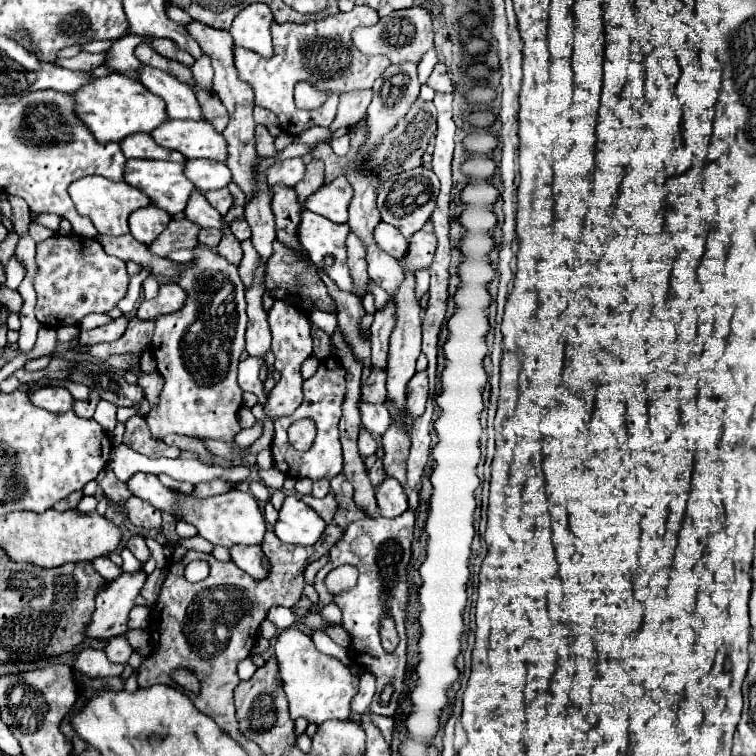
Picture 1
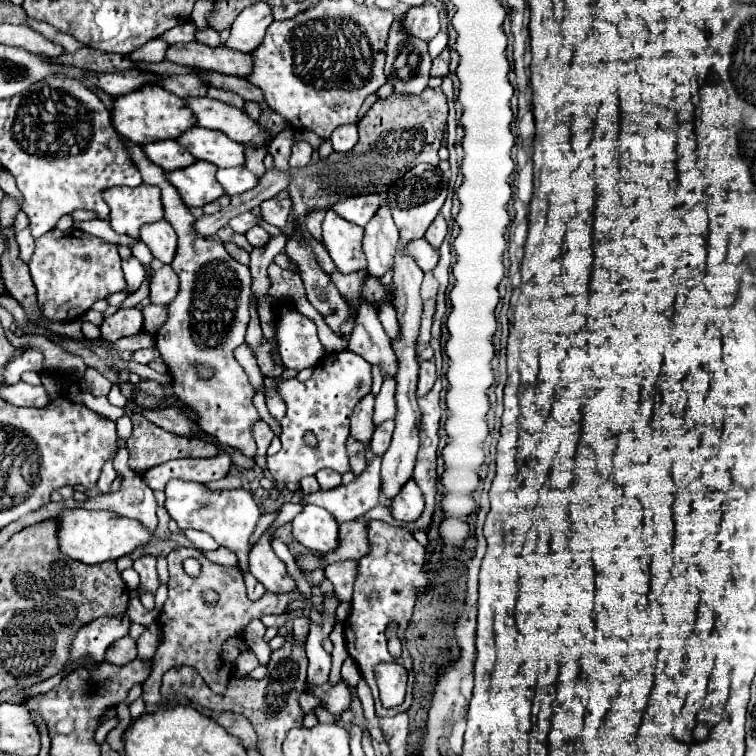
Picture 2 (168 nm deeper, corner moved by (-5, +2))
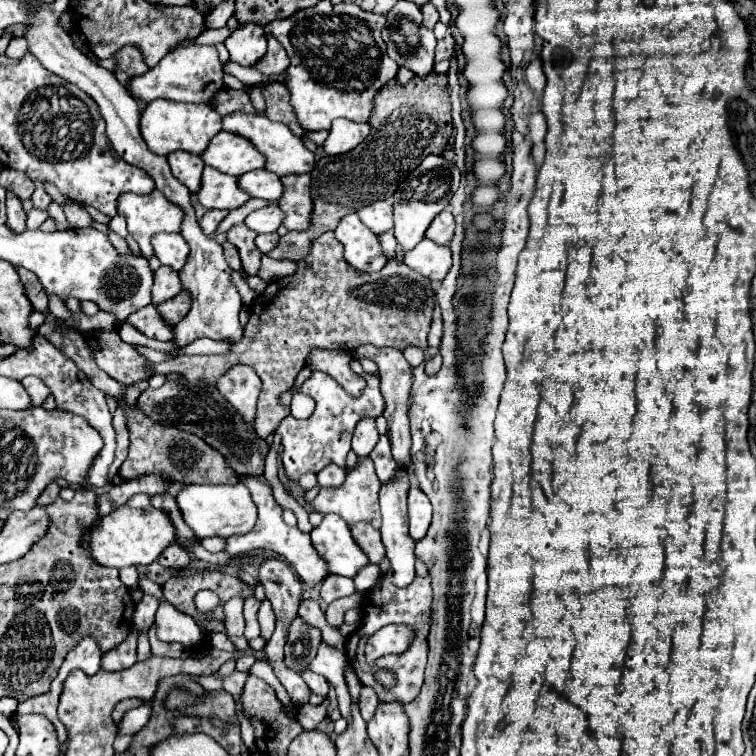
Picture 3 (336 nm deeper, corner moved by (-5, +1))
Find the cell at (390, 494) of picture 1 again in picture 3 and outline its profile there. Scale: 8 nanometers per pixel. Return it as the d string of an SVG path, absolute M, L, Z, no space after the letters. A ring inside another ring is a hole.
M412 485L408 491L408 521L410 521L410 535L414 539L424 537L432 519L432 505L428 497L422 493L418 485Z

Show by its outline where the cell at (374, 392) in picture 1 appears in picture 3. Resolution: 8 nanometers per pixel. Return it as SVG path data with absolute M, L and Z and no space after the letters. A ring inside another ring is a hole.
M362 417L354 429L354 437L352 437L352 451L358 457L368 457L368 453L372 451L372 447L378 441L378 429L372 417Z

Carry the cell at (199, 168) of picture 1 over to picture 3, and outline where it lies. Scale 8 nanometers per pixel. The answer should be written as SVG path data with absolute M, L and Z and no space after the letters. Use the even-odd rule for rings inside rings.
M256 169L240 175L238 187L244 189L250 197L260 197L270 201L278 201L282 197L280 177L276 177L274 173L268 173L266 169Z

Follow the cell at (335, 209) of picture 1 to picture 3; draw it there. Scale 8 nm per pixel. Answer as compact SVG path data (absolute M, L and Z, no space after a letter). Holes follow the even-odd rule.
M382 199L382 201L374 201L372 205L364 207L358 211L358 217L360 221L372 229L374 233L382 233L382 231L388 231L392 229L392 203Z

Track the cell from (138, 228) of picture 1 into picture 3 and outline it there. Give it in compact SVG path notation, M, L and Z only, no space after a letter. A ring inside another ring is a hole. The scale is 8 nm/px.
M156 233L152 237L152 247L162 265L168 265L176 271L184 267L188 257L188 245L180 233Z

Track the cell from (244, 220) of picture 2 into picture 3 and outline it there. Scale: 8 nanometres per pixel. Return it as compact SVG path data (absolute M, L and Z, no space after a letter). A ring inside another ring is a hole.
M268 205L268 207L252 211L246 217L244 225L256 233L272 233L280 227L282 219L284 219L284 213L278 209L278 205Z

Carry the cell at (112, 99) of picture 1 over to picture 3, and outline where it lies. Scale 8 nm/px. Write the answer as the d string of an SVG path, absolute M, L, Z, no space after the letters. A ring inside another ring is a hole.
M168 99L150 101L140 113L140 135L148 149L156 155L168 155L176 149L200 155L204 145L220 131L220 115L210 105L178 103Z

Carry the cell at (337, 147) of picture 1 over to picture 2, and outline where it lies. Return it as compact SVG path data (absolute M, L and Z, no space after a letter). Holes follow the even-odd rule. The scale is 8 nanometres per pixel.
M344 124L336 128L330 136L334 152L348 152L356 142L358 142L358 130L356 124Z

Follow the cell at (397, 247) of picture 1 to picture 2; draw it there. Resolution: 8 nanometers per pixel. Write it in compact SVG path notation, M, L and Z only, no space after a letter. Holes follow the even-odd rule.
M424 238L414 240L408 244L408 252L414 256L416 264L424 270L424 272L432 272L440 260L440 252L436 248L432 248Z

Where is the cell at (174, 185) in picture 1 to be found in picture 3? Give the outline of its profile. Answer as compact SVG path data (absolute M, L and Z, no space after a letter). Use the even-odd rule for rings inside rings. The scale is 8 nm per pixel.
M204 167L200 189L196 191L200 205L206 209L236 209L242 207L250 197L236 185L236 177L220 173L218 169Z

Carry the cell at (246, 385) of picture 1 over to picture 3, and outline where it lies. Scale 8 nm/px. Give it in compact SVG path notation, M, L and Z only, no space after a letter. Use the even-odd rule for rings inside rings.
M352 359L350 367L352 371L356 371L366 379L366 389L360 397L350 397L342 389L342 385L338 385L336 379L332 379L328 373L312 371L312 375L300 387L300 393L310 395L316 401L316 409L312 417L306 421L286 417L278 425L276 433L280 433L282 437L282 465L290 481L298 481L304 473L320 473L330 463L346 469L346 455L350 451L350 439L356 421L364 415L378 417L384 411L384 399L380 397L380 389L378 389L378 375L366 375L358 359Z

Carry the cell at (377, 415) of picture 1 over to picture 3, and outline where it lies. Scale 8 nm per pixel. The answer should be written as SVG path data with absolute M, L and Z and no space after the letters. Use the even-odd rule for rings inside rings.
M380 435L376 447L370 453L370 459L376 465L376 473L378 473L378 477L380 477L382 483L386 483L386 481L390 481L394 477L394 469L398 467L398 463L394 461L394 457L390 453L388 435Z

